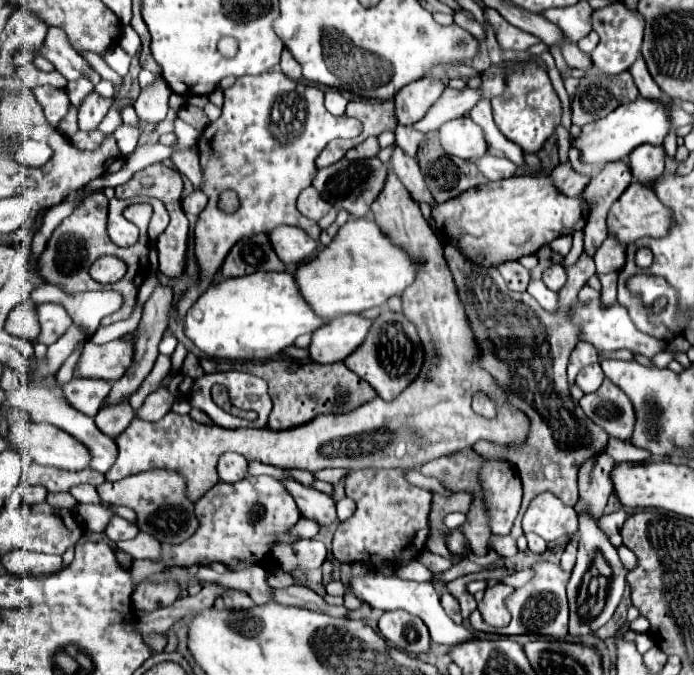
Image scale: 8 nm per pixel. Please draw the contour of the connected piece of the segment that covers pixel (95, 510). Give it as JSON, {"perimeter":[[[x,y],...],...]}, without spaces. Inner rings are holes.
{"perimeter":[[[81,503],[75,507],[75,515],[83,529],[97,533],[101,533],[109,523],[109,517],[113,517],[113,513],[101,505],[81,505]]]}

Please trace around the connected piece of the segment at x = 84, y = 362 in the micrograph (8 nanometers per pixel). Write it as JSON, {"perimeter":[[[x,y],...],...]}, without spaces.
{"perimeter":[[[133,333],[105,345],[93,345],[91,341],[87,341],[75,365],[75,377],[101,379],[113,383],[123,377],[125,369],[131,365],[131,359]]]}

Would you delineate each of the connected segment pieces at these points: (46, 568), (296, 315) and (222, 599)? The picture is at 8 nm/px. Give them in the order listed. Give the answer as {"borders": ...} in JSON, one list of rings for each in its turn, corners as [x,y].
{"borders":[[[[13,551],[1,557],[3,567],[9,573],[19,575],[55,575],[63,569],[63,559],[59,555],[45,555],[45,553],[29,553],[29,551]]],[[[253,273],[209,287],[187,311],[185,335],[211,357],[261,361],[275,357],[285,347],[291,347],[299,335],[315,333],[325,323],[303,299],[293,273]]],[[[227,589],[215,601],[217,609],[249,609],[253,605],[255,603],[249,599],[249,595],[243,593],[243,591],[237,591],[237,589]]]]}

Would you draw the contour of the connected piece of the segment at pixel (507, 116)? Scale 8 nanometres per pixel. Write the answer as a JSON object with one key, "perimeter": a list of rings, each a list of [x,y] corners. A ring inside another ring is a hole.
{"perimeter":[[[527,65],[523,69],[519,67],[507,67],[509,73],[509,85],[503,93],[503,97],[493,99],[493,119],[499,127],[499,131],[513,143],[517,143],[525,153],[537,153],[545,141],[555,133],[555,127],[561,119],[561,101],[547,77],[547,73],[535,65]]]}

